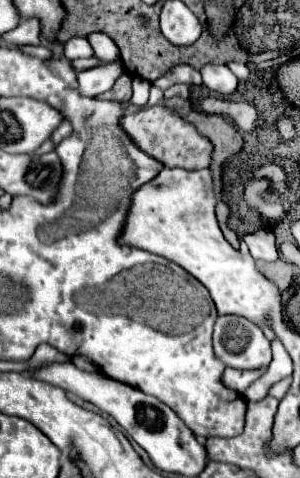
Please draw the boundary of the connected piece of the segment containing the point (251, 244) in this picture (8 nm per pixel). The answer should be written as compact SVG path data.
M257 229L257 231L249 233L249 235L245 235L243 241L251 249L251 257L253 259L261 259L261 261L275 261L275 259L279 259L275 235L269 229Z

